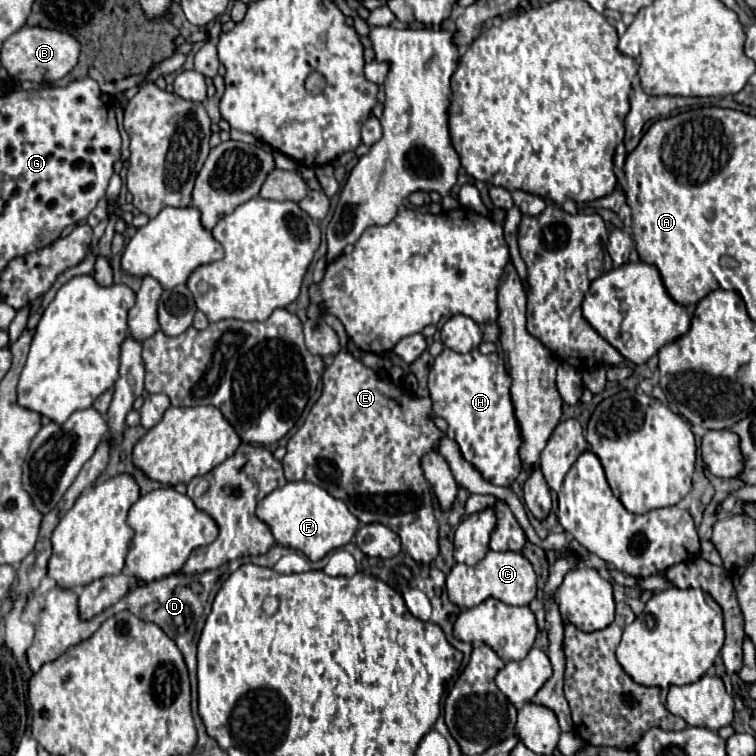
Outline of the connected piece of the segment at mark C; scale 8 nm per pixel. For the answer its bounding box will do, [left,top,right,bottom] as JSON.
[447,550,535,608]

